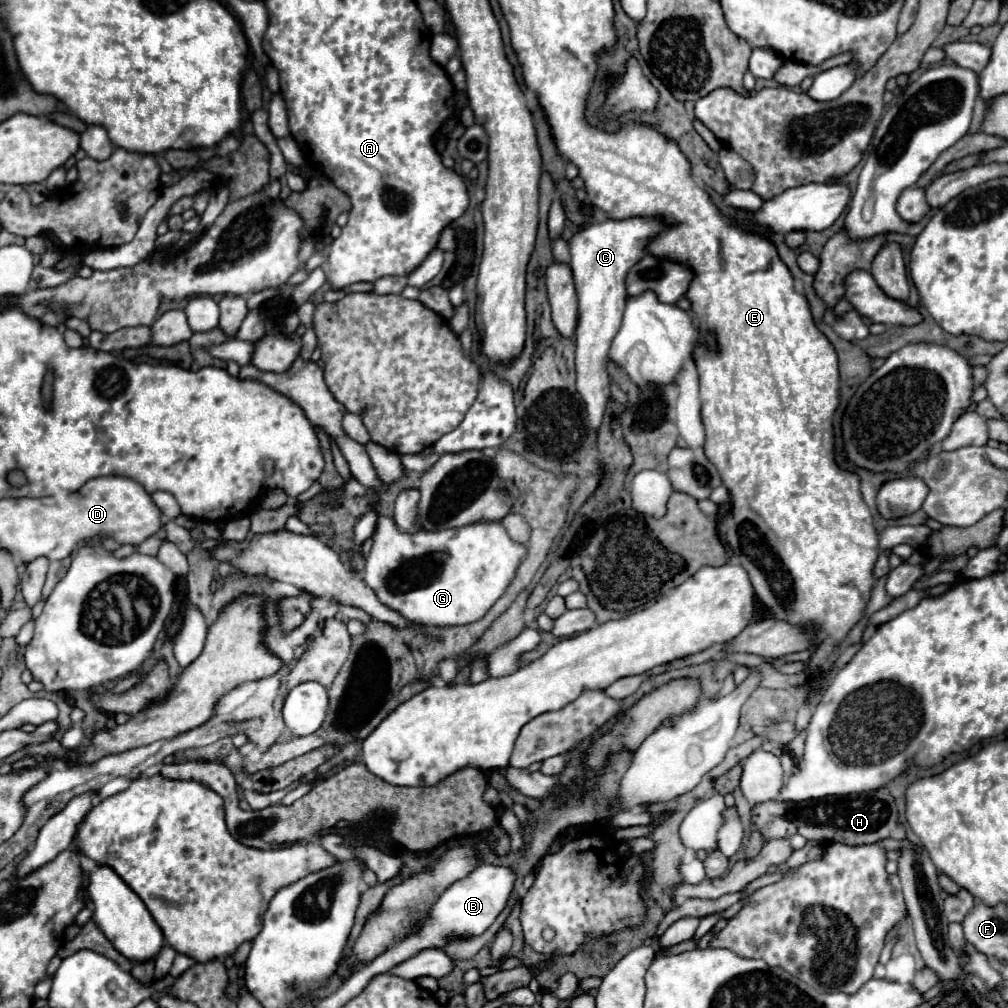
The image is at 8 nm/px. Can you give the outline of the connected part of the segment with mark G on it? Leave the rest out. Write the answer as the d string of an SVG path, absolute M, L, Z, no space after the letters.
M380 515L374 531L374 545L370 555L366 557L366 569L362 579L384 605L396 609L400 615L404 615L406 621L412 621L412 625L466 625L482 619L486 611L498 601L498 597L514 579L524 555L526 547L512 541L500 521L488 521L444 531L420 531L408 537L408 533L400 533L396 529L390 517Z

